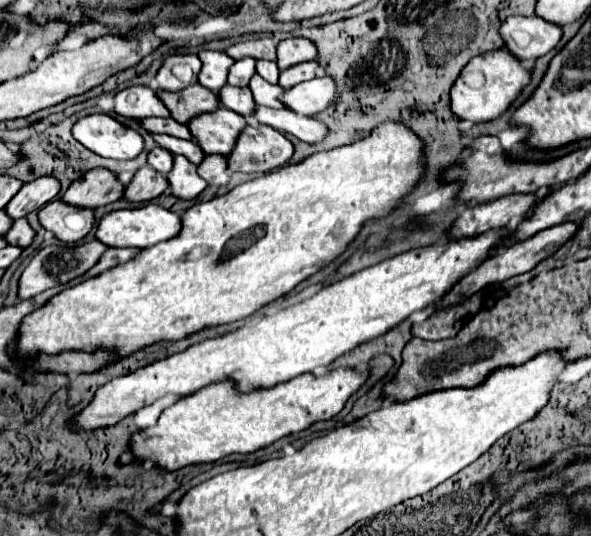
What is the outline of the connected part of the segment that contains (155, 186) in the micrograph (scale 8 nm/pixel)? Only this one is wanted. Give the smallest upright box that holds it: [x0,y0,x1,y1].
[125,166,167,202]

